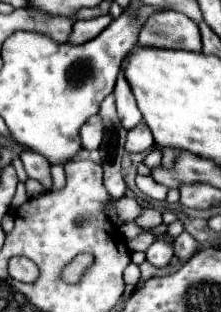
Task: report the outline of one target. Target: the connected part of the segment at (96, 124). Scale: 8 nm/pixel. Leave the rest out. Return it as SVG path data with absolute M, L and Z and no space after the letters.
M99 114L91 116L81 128L81 144L83 144L83 148L87 148L87 150L99 148L101 140L103 140L103 130L105 130L105 126L103 126L101 116Z

